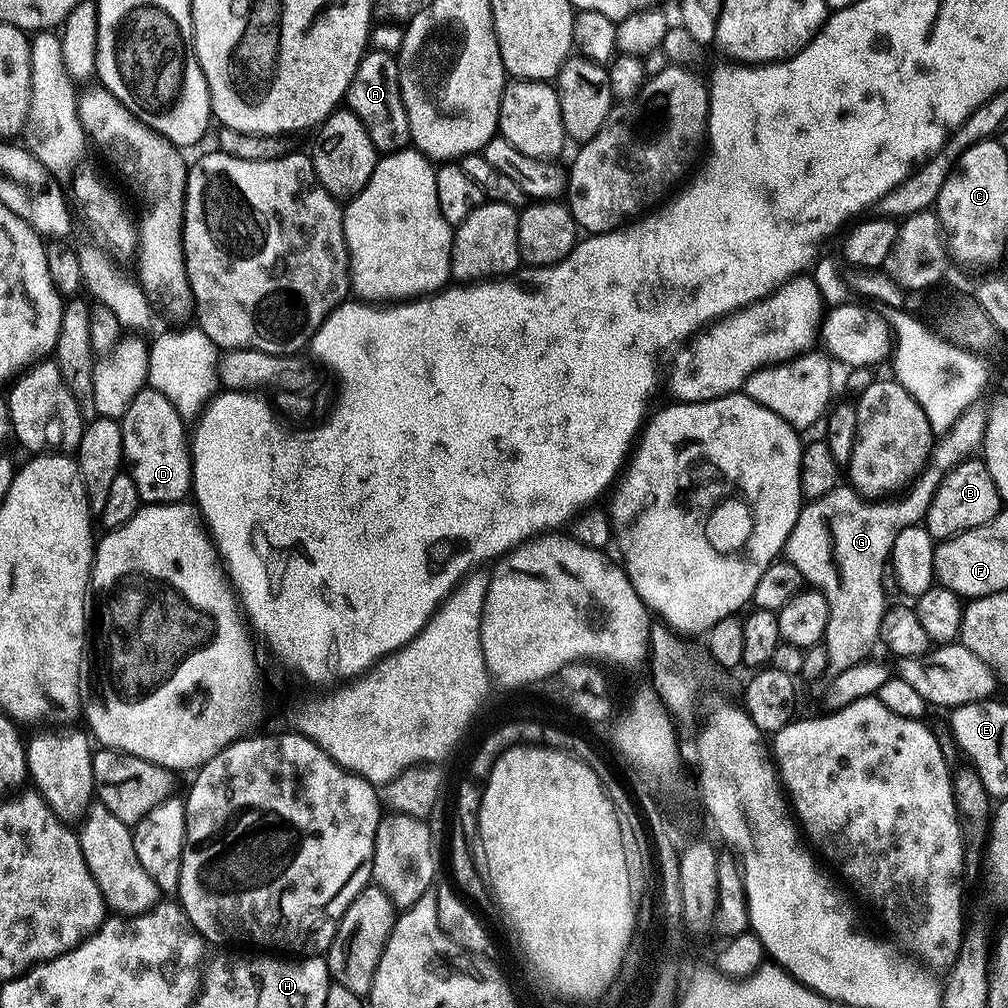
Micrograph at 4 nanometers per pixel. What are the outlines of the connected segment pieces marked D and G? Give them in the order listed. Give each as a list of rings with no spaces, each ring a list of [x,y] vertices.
[[[144,387],[120,420],[126,475],[134,478],[144,504],[179,504],[192,490],[192,453],[186,421],[166,394]]]
[[[973,406],[964,412],[963,423],[953,425],[933,443],[928,463],[897,504],[866,502],[855,488],[837,486],[830,494],[822,494],[822,498],[809,500],[801,507],[782,556],[800,571],[805,585],[826,598],[830,618],[822,643],[828,651],[829,669],[848,668],[873,655],[872,647],[877,647],[886,611],[882,574],[889,567],[894,538],[898,538],[902,530],[923,521],[942,478],[983,445],[985,413],[978,409]]]

